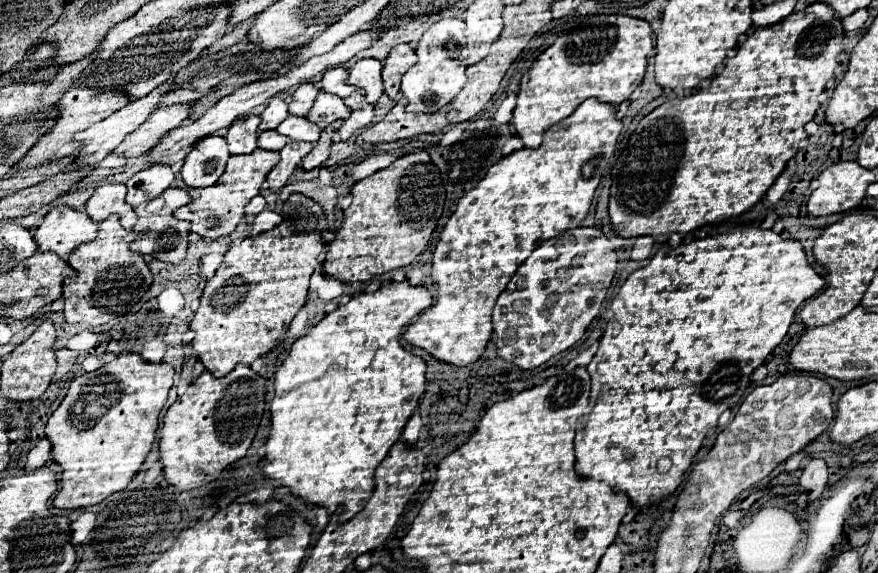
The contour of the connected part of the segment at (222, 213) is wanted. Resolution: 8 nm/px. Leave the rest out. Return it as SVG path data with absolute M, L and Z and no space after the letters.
M256 149L250 155L230 155L228 167L224 175L220 175L218 183L198 189L196 195L192 195L192 201L176 211L176 219L188 219L192 223L192 231L198 233L200 237L208 239L218 239L230 235L236 225L244 217L244 205L260 193L260 185L264 183L268 171L280 161L278 151L266 151L266 149Z

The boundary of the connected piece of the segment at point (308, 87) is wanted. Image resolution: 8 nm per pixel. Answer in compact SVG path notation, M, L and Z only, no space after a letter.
M302 83L290 97L290 103L288 103L290 113L298 117L306 117L316 101L316 95L318 95L318 89L314 83Z

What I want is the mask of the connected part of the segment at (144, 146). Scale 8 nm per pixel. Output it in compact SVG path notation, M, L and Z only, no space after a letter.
M190 103L156 109L136 131L126 135L126 139L112 153L126 157L126 159L128 157L140 157L152 145L156 145L164 133L178 127L188 117L188 107L190 107Z

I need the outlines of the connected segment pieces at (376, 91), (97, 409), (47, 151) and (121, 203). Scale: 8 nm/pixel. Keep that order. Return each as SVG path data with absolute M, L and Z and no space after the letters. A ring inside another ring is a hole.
M360 59L350 69L350 77L348 77L350 85L366 91L366 101L372 105L376 105L376 101L384 93L380 71L382 71L382 63L378 59Z
M122 353L112 363L102 365L92 373L84 373L70 383L70 389L60 403L60 407L52 413L46 423L46 437L52 443L52 459L62 467L62 491L54 497L54 505L62 509L78 509L90 507L106 499L108 495L126 489L134 473L140 471L146 455L156 437L158 417L168 399L168 391L172 387L174 369L168 363L150 363L144 361L138 353ZM84 413L104 413L90 427L82 427L86 423L78 419Z
M76 87L76 89L70 89L56 105L56 111L58 111L58 117L54 121L54 127L42 135L38 139L38 143L34 143L28 153L12 167L12 171L22 171L22 169L32 169L32 167L38 167L38 165L44 165L44 163L50 163L54 159L62 159L66 155L74 155L78 145L72 141L74 133L78 131L84 131L88 129L90 125L110 117L114 111L122 109L124 105L128 103L126 95L118 93L118 91L98 91L98 89L90 89L90 87Z
M106 183L96 187L94 195L86 203L86 213L92 221L104 221L110 215L118 215L120 221L126 215L134 215L134 209L126 203L126 185L122 183Z

